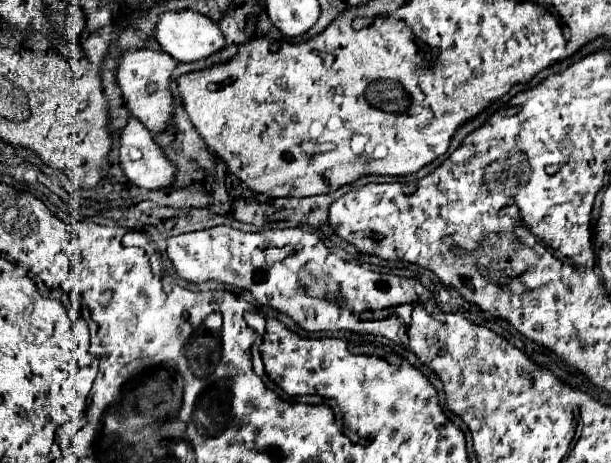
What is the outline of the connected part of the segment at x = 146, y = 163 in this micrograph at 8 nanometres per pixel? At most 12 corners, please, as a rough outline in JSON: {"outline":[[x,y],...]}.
{"outline":[[136,118],[118,150],[132,184],[174,186],[174,162]]}

